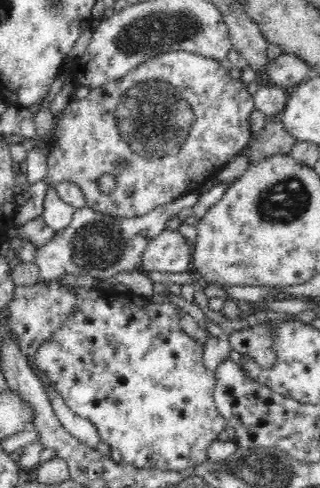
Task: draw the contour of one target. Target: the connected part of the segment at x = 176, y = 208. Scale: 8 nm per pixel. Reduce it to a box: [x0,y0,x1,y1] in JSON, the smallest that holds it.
[33,192,199,282]

